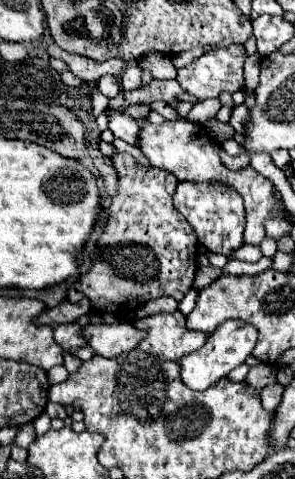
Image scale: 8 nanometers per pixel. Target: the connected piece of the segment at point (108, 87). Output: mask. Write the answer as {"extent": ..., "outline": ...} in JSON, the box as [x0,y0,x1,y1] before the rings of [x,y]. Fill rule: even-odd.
{"extent":[98,76,120,98],"outline":[[[102,76],[98,82],[98,90],[106,96],[106,98],[114,98],[120,94],[120,84],[114,76]]]}

